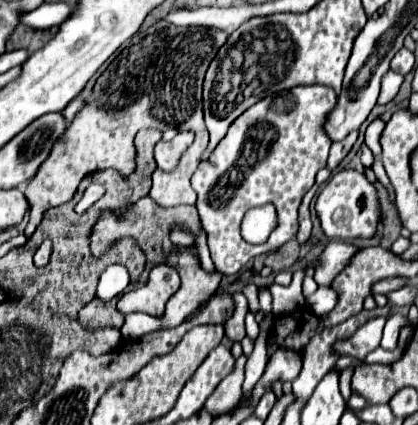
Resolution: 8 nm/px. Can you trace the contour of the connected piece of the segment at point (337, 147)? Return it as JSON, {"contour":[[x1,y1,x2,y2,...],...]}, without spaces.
{"contour":[[358,131,350,133,344,141,336,141,336,143,330,147,330,157,328,157,328,165,326,165,326,169,328,169,328,171,334,171,334,169,336,169,336,165,346,157,346,153,348,153,348,151,350,151,350,147,354,145,356,137,358,137]]}

